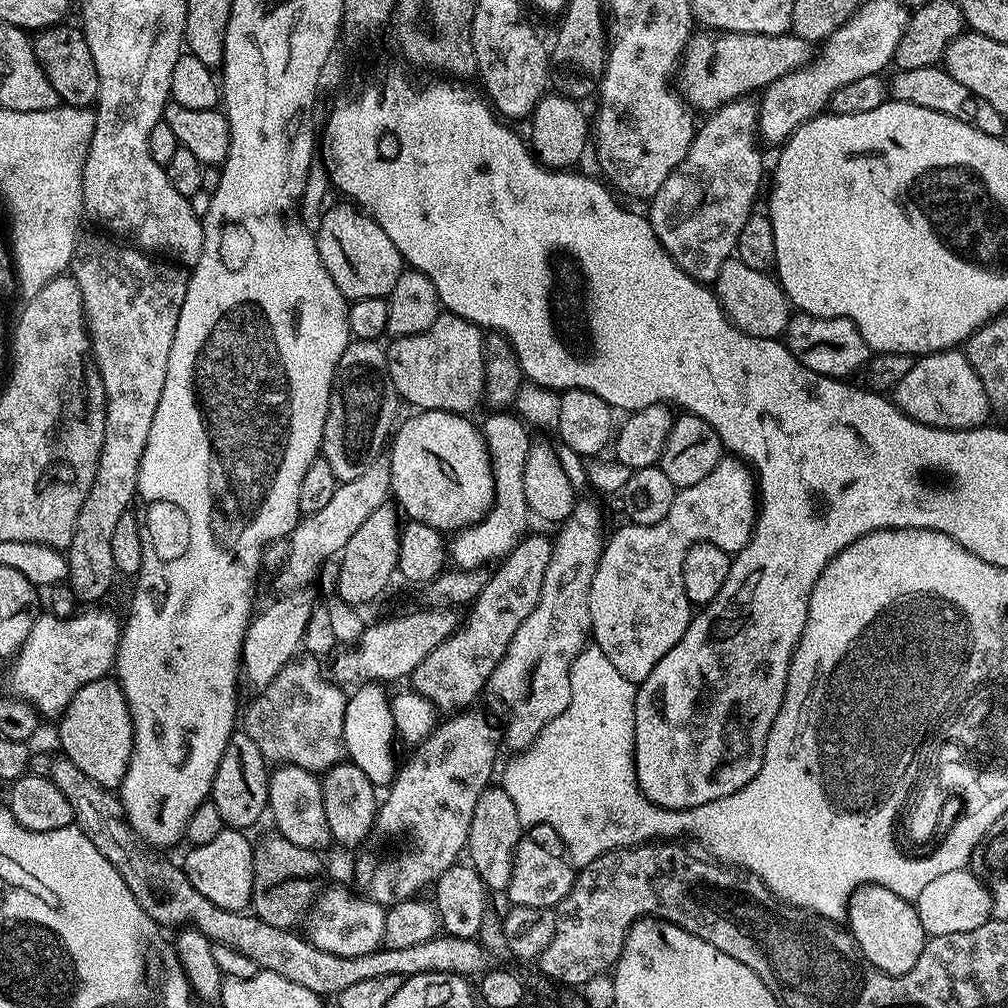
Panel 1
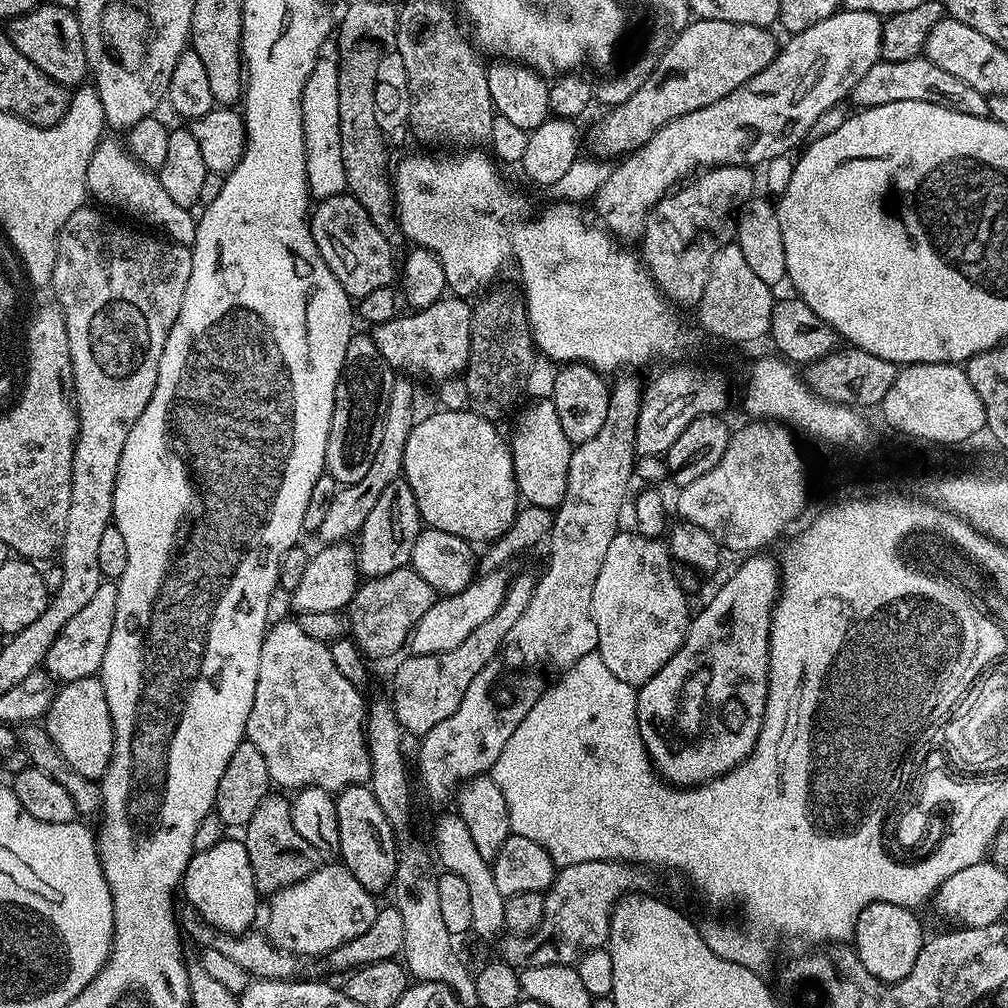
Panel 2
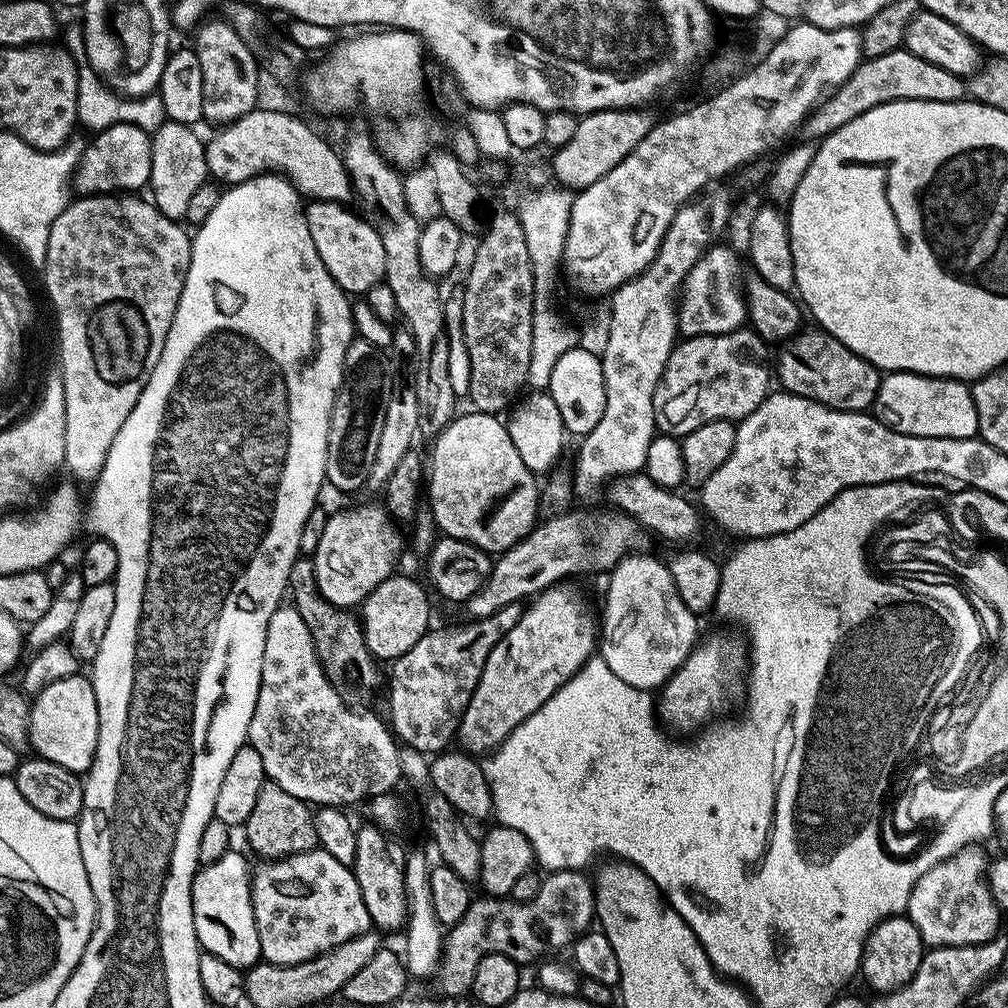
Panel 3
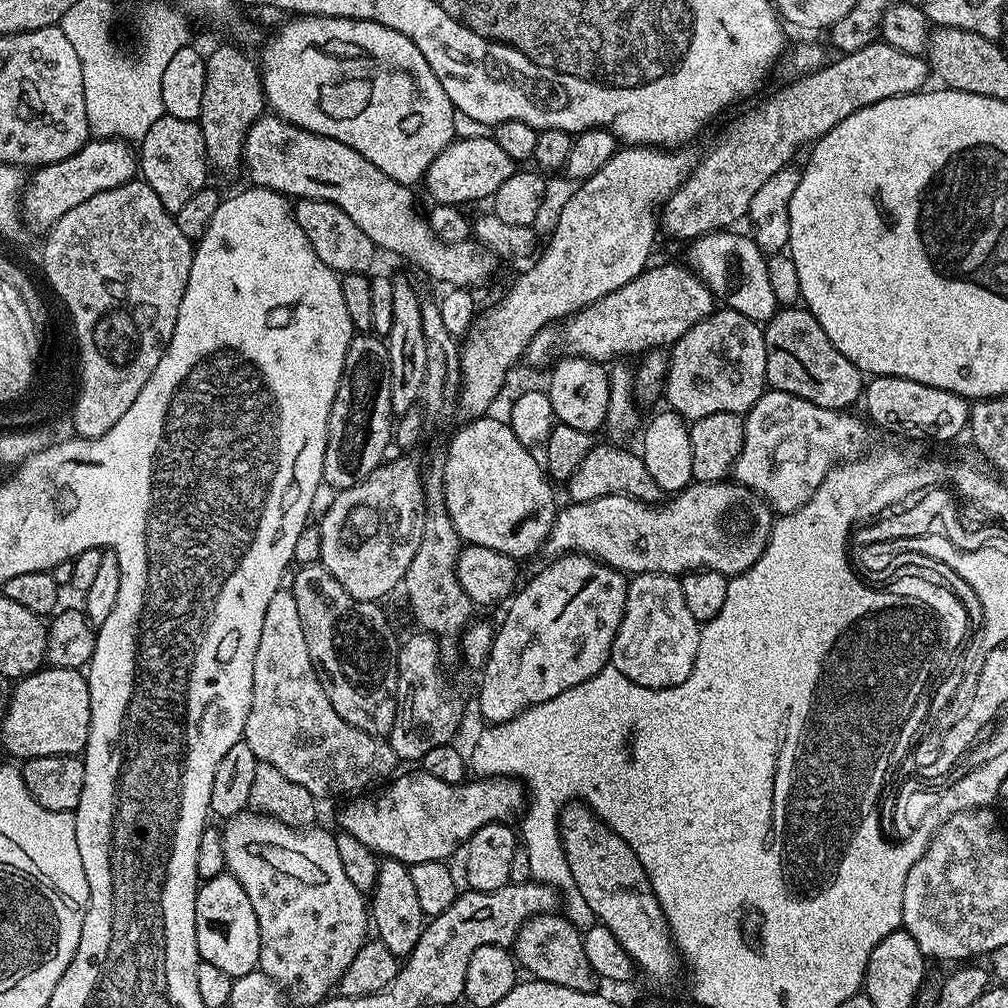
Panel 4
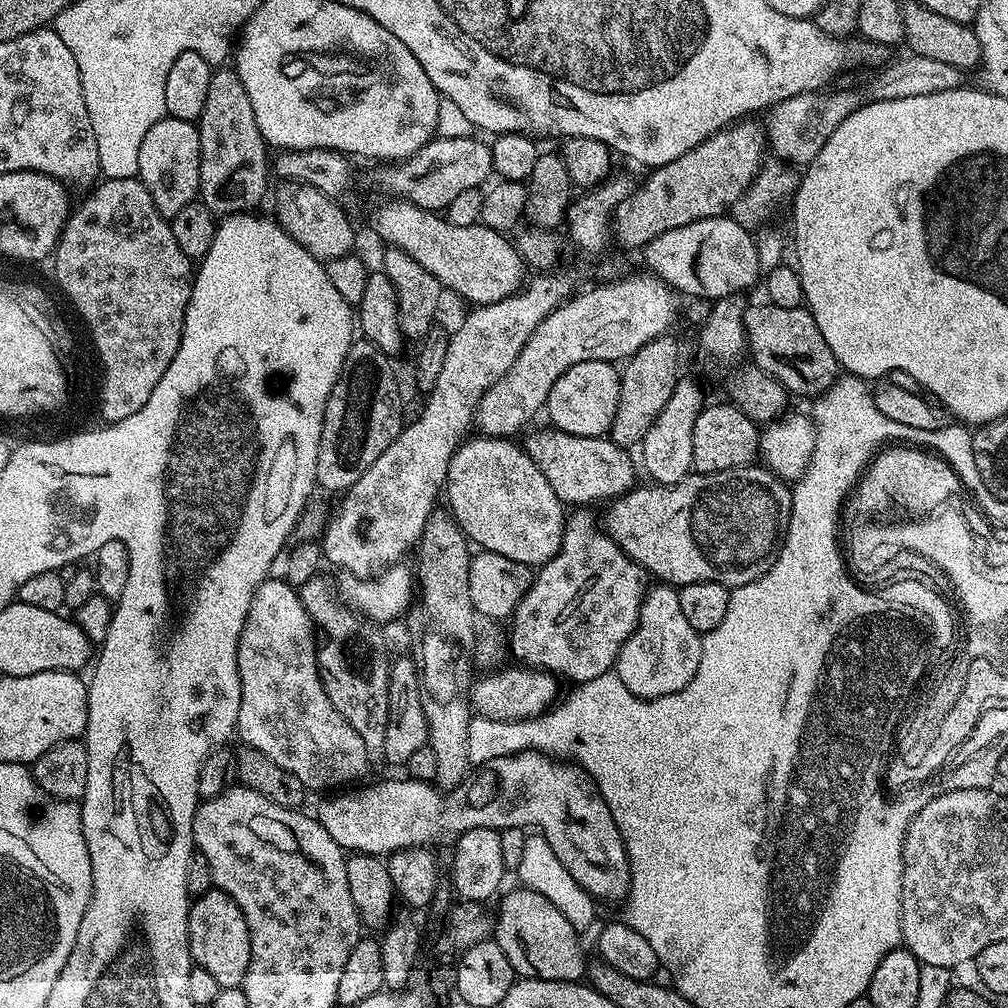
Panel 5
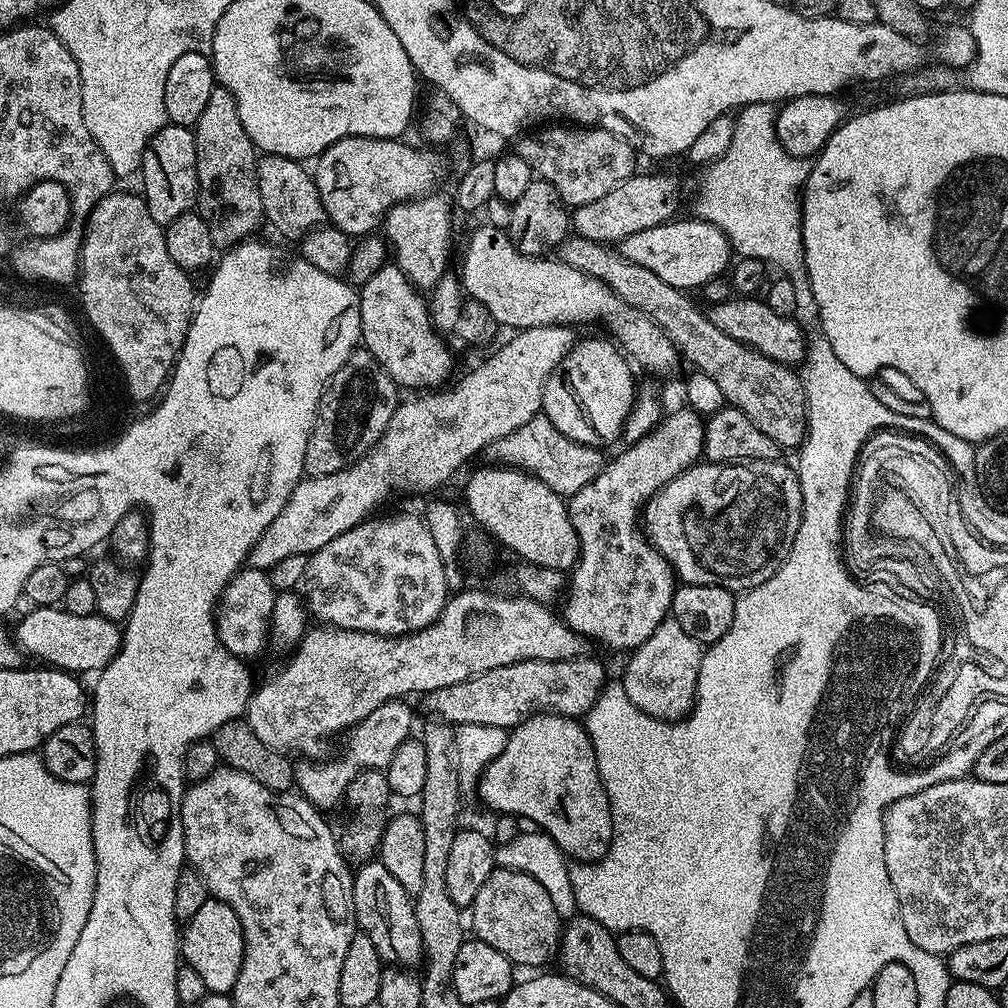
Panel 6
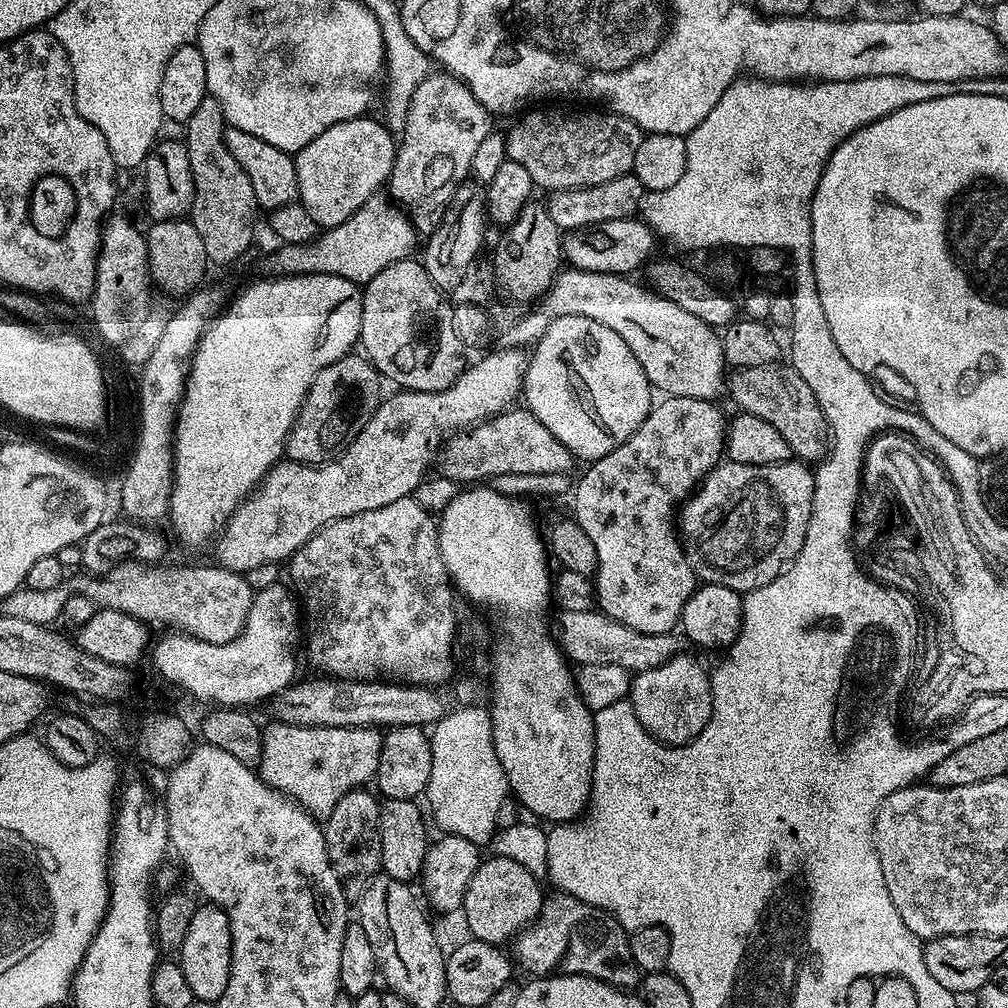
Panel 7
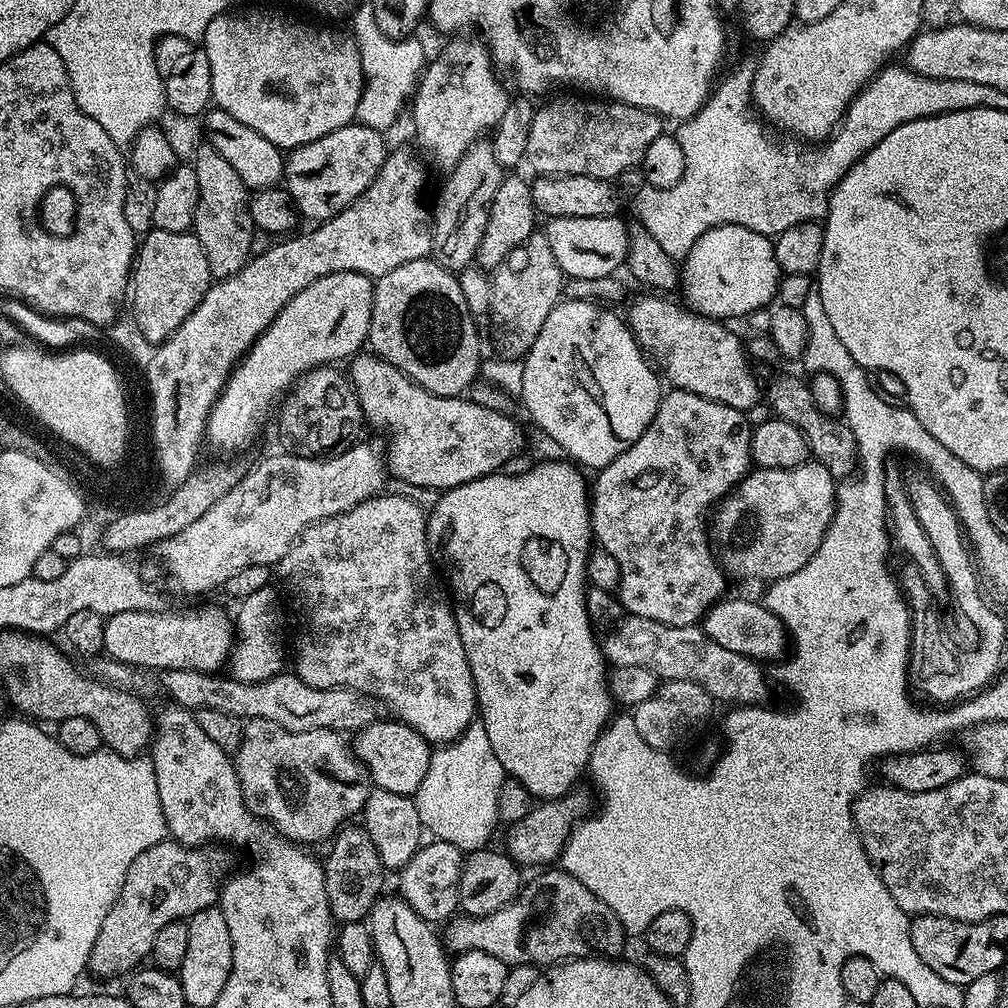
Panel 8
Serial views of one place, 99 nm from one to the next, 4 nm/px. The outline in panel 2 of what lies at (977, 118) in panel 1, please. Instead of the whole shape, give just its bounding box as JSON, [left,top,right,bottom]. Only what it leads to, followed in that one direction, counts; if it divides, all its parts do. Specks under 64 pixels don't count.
[850,55,988,116]

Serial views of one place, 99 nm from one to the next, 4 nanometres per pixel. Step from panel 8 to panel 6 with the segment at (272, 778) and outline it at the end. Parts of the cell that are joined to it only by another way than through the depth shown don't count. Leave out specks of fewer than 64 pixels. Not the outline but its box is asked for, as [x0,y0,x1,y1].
[294,699,413,810]

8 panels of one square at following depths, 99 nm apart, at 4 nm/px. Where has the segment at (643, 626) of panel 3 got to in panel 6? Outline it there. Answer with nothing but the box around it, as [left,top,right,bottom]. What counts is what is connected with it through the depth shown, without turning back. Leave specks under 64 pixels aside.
[622,618,702,720]

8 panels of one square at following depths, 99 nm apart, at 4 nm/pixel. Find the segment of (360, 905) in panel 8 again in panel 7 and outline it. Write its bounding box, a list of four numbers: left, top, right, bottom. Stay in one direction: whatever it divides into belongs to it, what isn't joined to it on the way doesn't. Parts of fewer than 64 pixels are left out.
[323,788,382,901]

